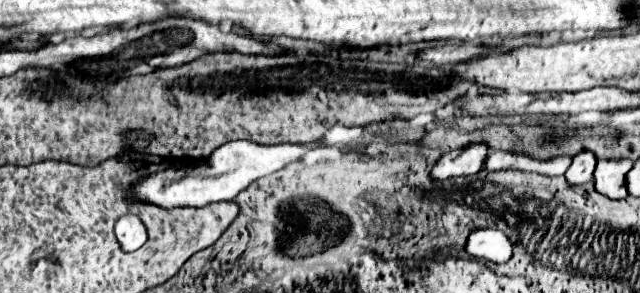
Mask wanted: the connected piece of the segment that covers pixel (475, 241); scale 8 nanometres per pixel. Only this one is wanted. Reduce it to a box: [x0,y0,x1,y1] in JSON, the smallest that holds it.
[466,229,512,263]

